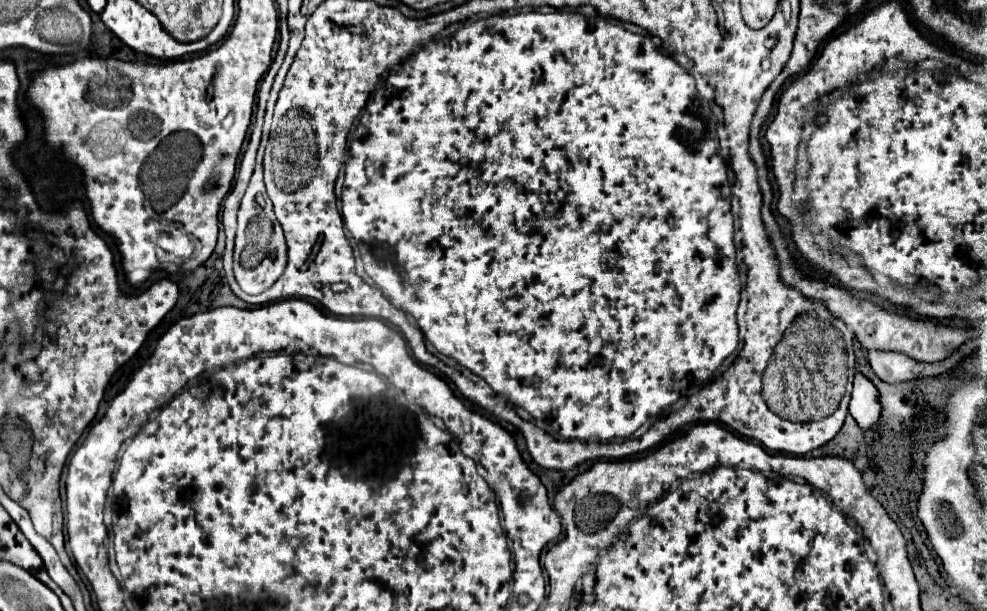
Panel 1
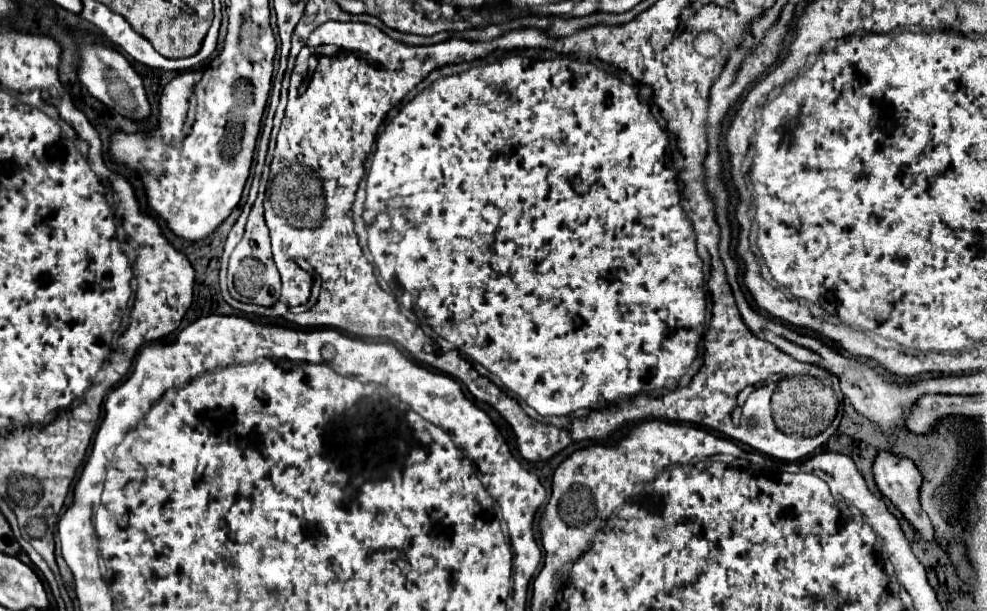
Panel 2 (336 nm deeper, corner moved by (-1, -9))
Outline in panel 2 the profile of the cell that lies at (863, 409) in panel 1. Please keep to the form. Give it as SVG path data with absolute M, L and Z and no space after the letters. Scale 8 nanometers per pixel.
M879 453L877 459L875 459L875 465L873 465L873 475L875 475L875 483L879 487L879 491L883 493L883 497L887 497L901 513L903 517L911 523L911 527L927 541L927 543L933 543L935 541L935 531L933 531L933 525L927 517L927 513L921 509L919 505L919 489L921 489L921 473L919 469L915 467L913 461L905 459L905 457L897 457L893 453Z

